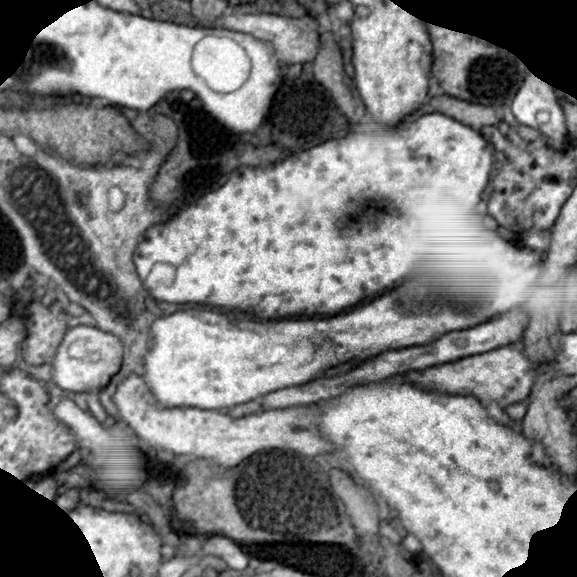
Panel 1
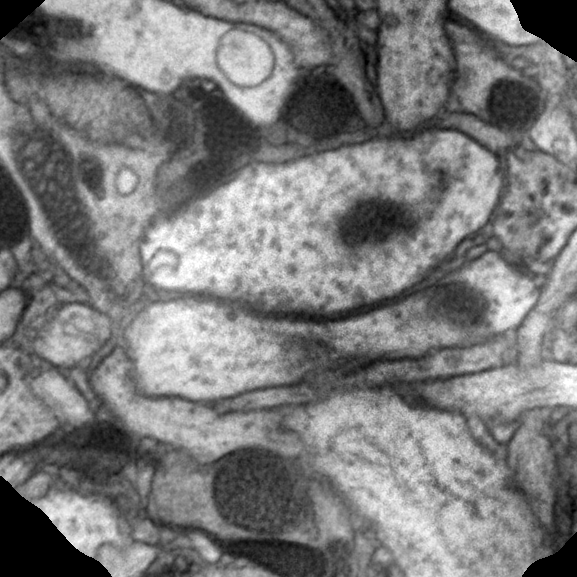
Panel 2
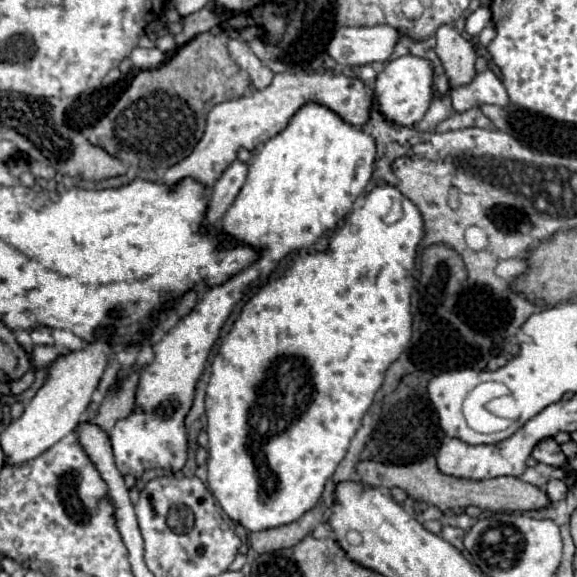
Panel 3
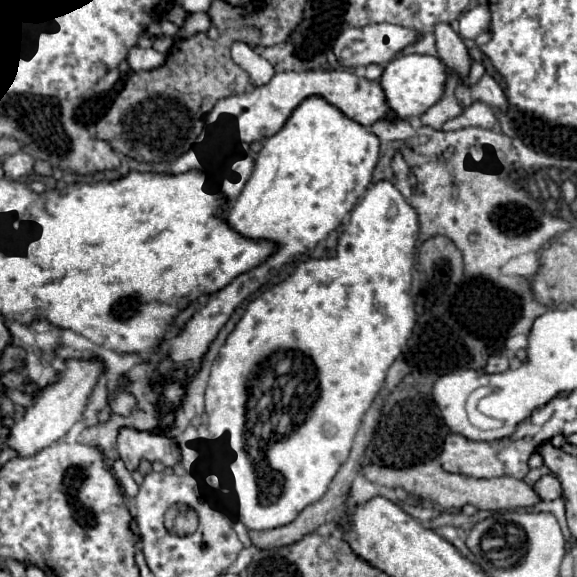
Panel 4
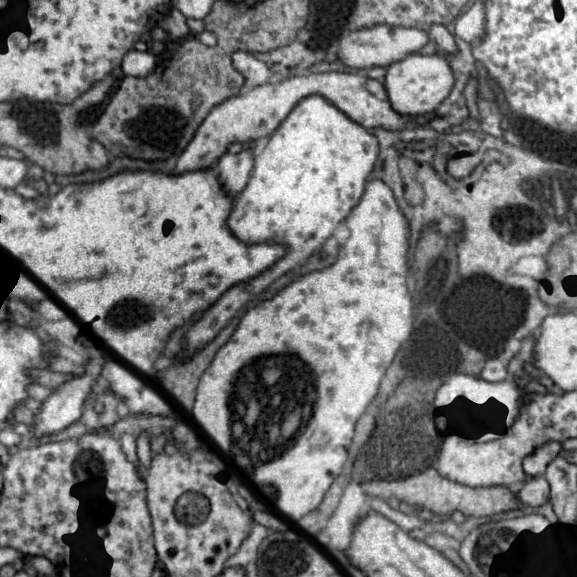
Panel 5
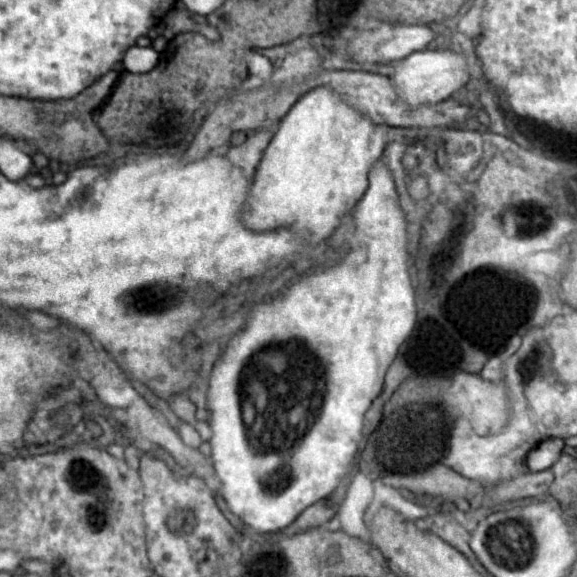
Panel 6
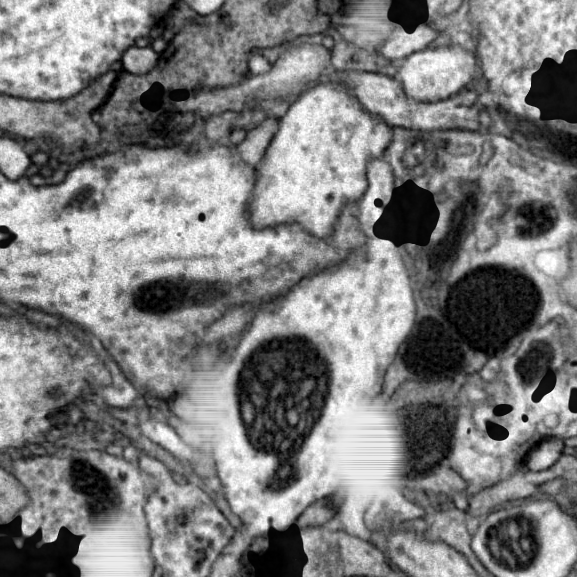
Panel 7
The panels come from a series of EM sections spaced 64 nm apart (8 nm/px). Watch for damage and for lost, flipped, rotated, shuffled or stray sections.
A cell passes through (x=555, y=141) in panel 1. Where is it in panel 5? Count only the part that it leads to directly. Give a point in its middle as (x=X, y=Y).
(x=233, y=576)

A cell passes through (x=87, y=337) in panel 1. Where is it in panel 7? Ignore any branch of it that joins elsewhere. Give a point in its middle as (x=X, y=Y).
(x=435, y=73)

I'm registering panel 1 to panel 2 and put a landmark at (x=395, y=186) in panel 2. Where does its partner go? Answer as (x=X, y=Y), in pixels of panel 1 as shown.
(x=384, y=175)

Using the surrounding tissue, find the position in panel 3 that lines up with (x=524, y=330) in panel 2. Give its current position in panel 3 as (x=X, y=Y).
(x=102, y=438)

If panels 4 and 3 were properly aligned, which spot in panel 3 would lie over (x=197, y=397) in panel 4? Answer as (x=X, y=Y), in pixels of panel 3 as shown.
(x=197, y=397)

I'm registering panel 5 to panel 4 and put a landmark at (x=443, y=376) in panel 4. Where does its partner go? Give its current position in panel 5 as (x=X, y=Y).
(x=440, y=380)

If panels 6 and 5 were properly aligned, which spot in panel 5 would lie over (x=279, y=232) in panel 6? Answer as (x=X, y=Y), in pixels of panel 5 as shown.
(x=273, y=239)

